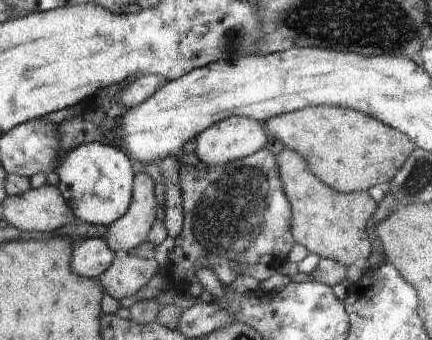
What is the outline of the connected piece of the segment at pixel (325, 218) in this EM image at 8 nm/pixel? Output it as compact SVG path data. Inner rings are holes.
M285 149L277 156L279 171L284 173L284 189L288 189L288 197L292 197L294 219L291 232L295 236L295 243L303 245L309 252L316 253L321 258L339 261L347 267L350 263L368 259L372 249L366 233L366 221L376 211L376 201L365 191L334 191L312 173L306 159L296 150Z

